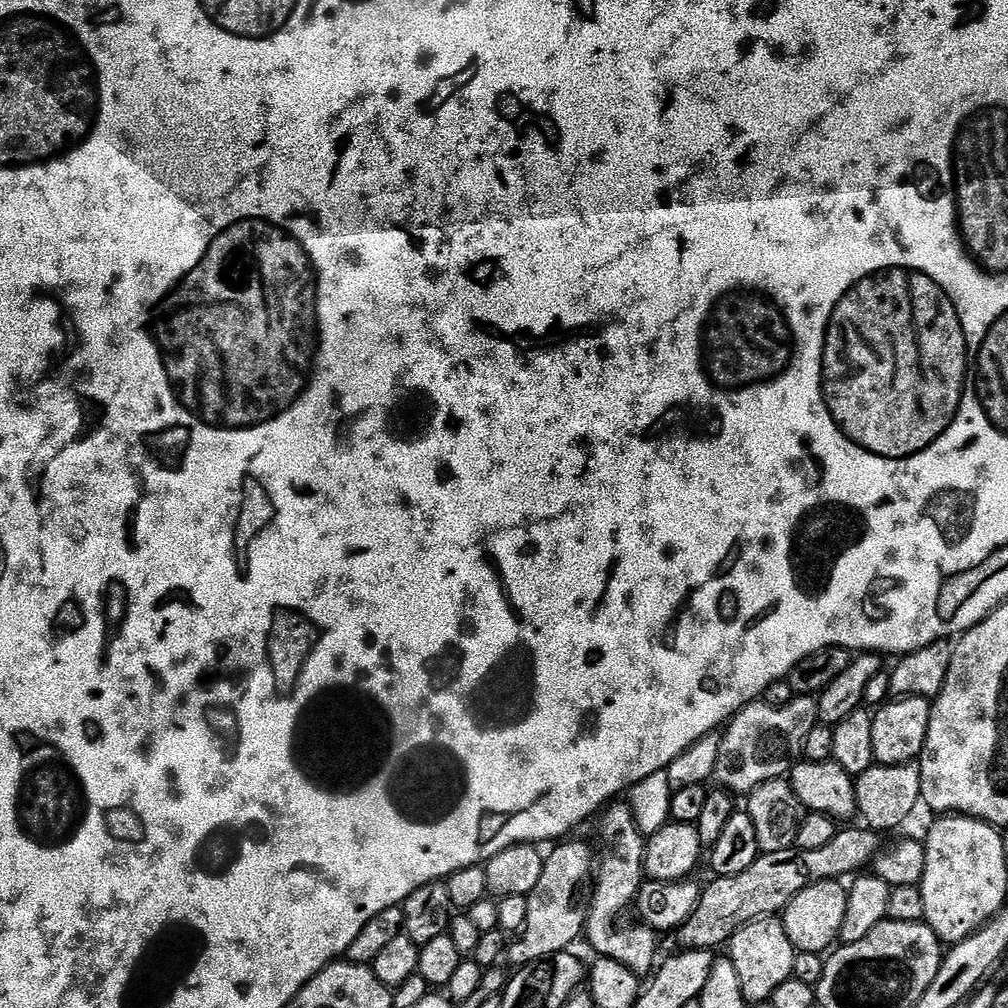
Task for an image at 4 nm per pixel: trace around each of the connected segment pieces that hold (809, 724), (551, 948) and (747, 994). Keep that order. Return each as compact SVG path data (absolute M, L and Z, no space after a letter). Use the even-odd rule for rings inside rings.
M793 695L786 706L770 706L763 702L747 704L741 712L732 717L726 728L728 733L725 731L720 739L715 779L733 794L747 794L754 791L762 782L787 777L792 767L803 757L806 737L810 730L814 730L819 720L820 705L816 696Z
M571 840L557 843L553 847L557 848L545 855L542 878L538 878L538 886L534 886L528 896L526 922L519 937L521 940L517 944L509 943L506 948L507 963L512 963L512 966L523 966L550 954L567 952L579 936L581 939L585 935L586 916L581 911L580 899L583 896L585 899L594 880L594 852L589 845L588 849L586 845ZM579 908L580 912L576 912Z
M779 915L759 916L744 924L726 945L726 955L734 962L734 970L738 970L738 982L742 982L742 994L749 1005L767 1005L774 990L782 982L792 979L796 954L796 948L786 935L786 926Z

